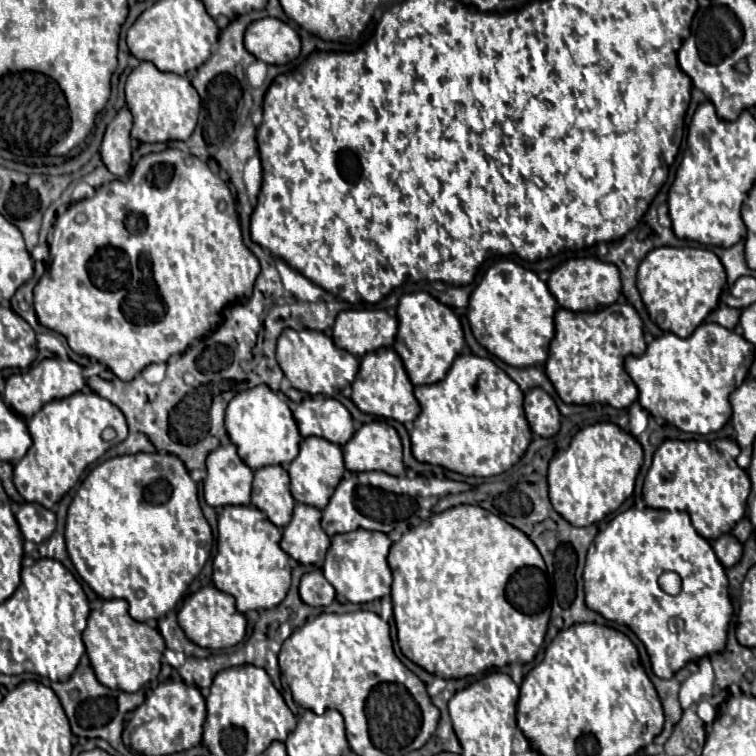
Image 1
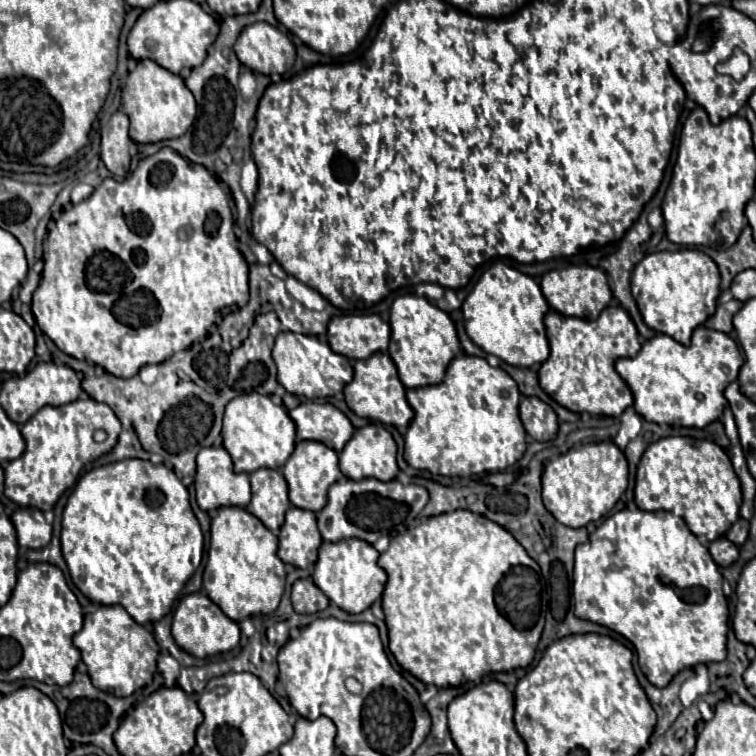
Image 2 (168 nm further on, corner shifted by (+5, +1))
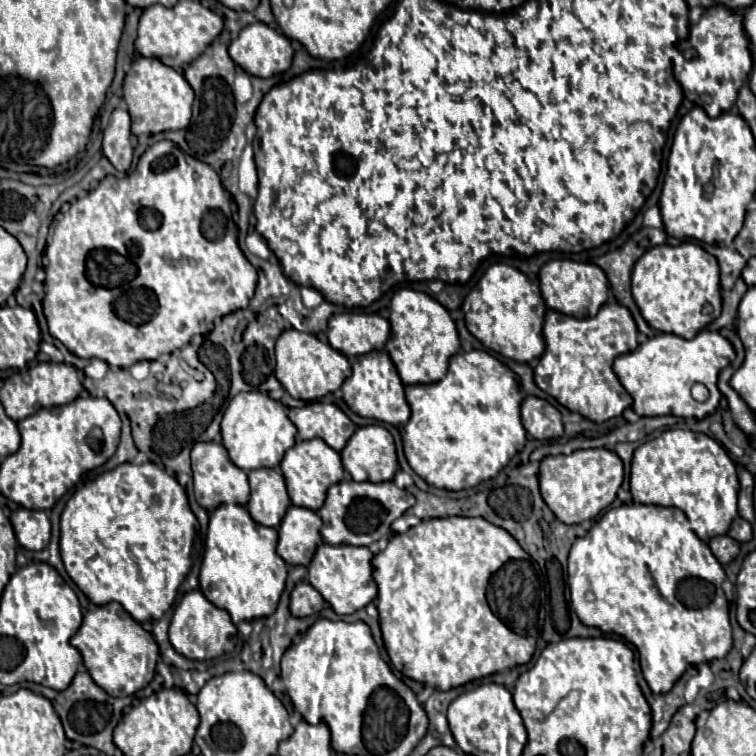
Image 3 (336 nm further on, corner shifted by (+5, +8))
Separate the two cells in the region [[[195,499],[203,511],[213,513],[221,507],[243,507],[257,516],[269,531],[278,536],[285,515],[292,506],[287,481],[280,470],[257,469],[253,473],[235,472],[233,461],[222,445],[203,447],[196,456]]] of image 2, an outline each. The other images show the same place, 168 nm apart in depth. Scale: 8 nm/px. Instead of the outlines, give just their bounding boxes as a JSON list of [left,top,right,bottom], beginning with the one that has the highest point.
[[195,445,252,513],[246,469,292,536]]

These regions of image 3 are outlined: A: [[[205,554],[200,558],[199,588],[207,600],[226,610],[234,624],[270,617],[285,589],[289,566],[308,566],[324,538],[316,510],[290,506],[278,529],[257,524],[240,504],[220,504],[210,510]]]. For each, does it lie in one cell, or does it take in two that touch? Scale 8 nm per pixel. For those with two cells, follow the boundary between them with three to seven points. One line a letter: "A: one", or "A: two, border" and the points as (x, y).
A: two, border (278, 529), (275, 551), (289, 565)

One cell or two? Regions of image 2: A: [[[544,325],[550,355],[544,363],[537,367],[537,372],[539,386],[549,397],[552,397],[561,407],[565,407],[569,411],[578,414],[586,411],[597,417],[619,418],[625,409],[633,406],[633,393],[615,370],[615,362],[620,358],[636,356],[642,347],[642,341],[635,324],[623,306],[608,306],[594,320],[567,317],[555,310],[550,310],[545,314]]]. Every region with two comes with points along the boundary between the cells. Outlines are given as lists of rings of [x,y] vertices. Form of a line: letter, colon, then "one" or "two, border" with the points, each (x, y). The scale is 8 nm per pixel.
A: one

